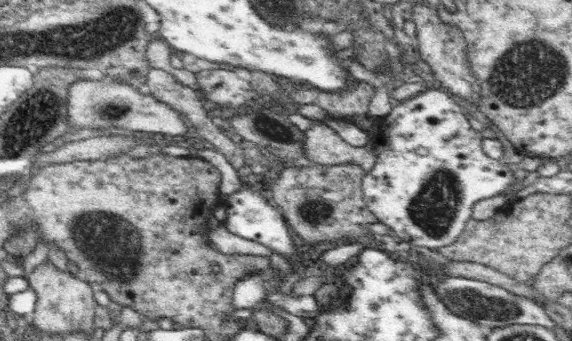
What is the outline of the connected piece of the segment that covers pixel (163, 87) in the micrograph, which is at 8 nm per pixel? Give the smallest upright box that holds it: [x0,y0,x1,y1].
[146,67,245,170]

